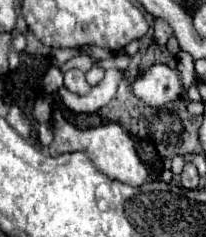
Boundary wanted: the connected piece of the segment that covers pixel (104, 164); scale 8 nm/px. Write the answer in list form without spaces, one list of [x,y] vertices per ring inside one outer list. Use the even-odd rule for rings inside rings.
[[[54,109],[52,125],[54,125],[54,141],[50,145],[50,155],[52,157],[64,155],[64,153],[72,153],[72,151],[82,151],[110,179],[122,181],[122,183],[132,185],[132,187],[140,187],[140,185],[148,181],[149,172],[141,159],[138,159],[135,141],[130,139],[128,133],[124,133],[124,129],[118,123],[106,123],[106,125],[100,125],[100,127],[92,127],[92,129],[80,131],[76,127],[68,125],[68,121],[62,117],[62,113],[58,109]]]

